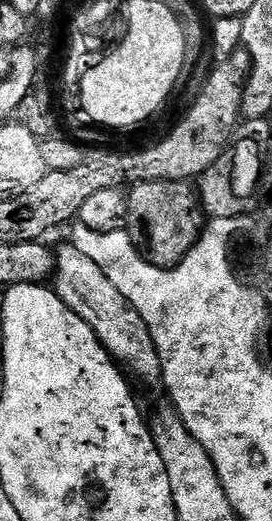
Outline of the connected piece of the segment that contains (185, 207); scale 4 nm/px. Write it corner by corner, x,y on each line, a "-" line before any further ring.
138,182
128,191
127,201
127,233
142,258
160,270
172,270
180,264
207,225
201,199
189,182

